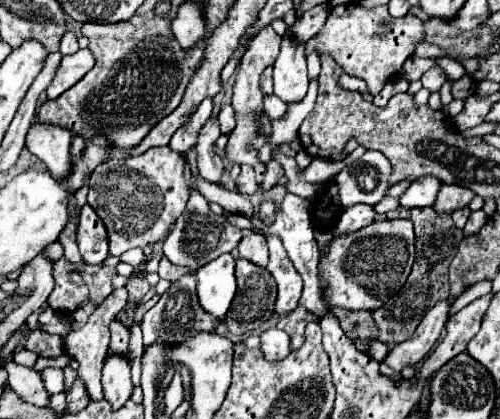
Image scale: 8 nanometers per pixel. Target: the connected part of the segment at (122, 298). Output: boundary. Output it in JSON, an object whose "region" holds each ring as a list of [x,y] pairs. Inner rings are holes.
{"region":[[[115,289],[91,315],[89,321],[81,327],[81,329],[73,329],[69,331],[69,335],[63,339],[63,349],[69,357],[73,357],[75,361],[79,361],[79,377],[85,381],[87,393],[93,401],[101,401],[103,399],[103,389],[101,389],[101,369],[103,369],[103,361],[105,361],[105,353],[109,347],[109,323],[111,319],[117,317],[117,313],[127,305],[127,289]]]}

